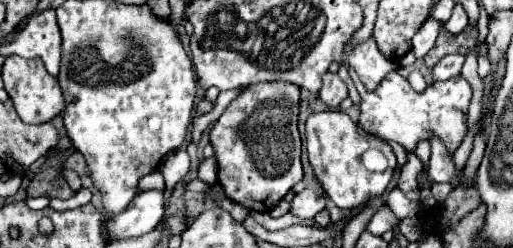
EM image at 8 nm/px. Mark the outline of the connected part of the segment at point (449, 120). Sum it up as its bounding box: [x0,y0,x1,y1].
[348,68,473,154]

